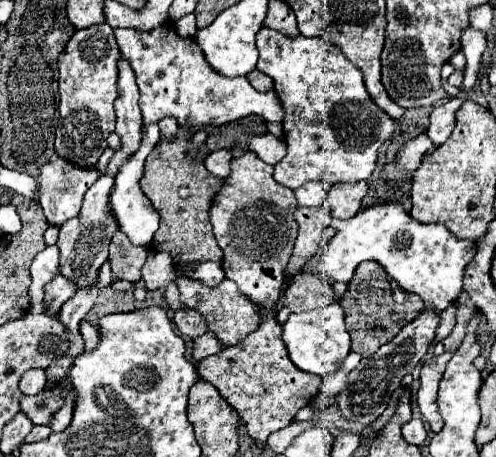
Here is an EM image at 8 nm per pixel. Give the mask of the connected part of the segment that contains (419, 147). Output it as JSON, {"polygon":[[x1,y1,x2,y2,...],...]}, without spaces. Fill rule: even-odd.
{"polygon":[[419,133,417,137,409,139,397,153,397,163,401,169,409,169,413,173,413,169,417,169,417,165,421,163,421,159,433,151,433,141,425,135]]}

